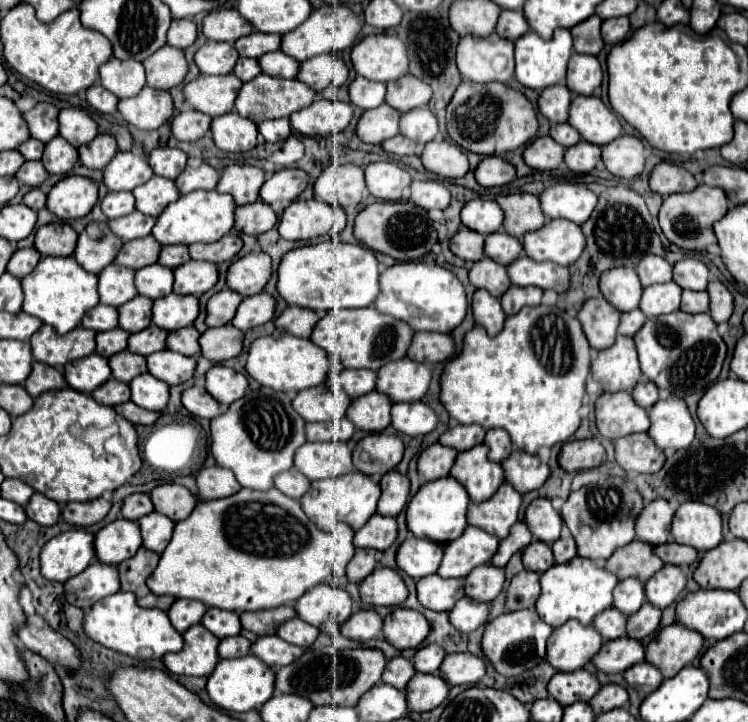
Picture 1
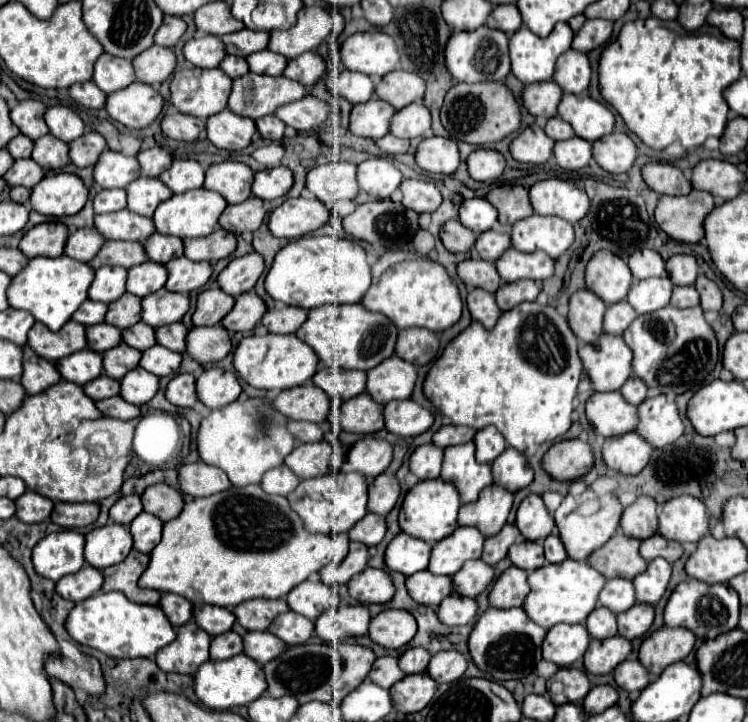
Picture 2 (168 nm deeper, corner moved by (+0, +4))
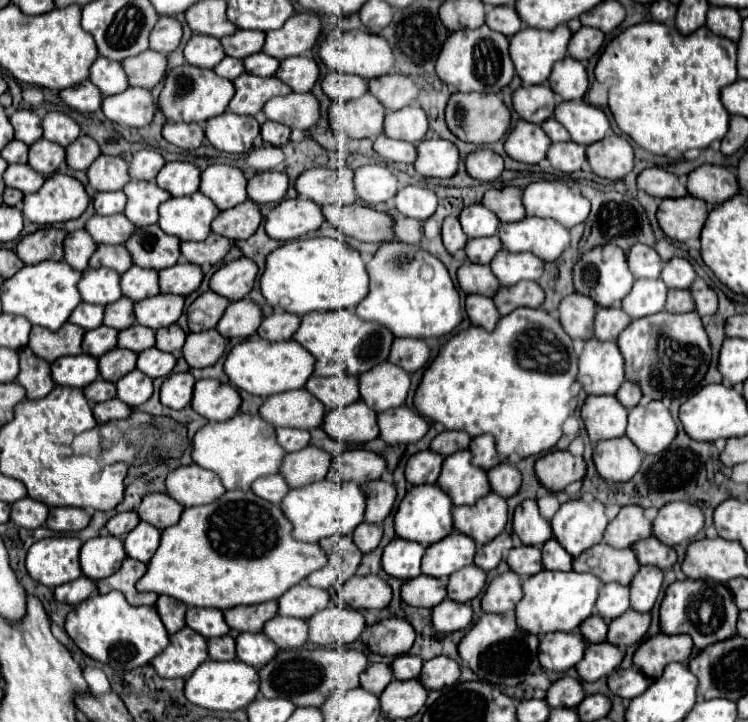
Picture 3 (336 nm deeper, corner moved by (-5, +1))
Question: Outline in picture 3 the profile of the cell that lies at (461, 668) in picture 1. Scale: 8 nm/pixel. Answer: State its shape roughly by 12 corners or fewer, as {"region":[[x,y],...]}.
{"region":[[452,658],[424,662],[418,680],[426,690],[456,684],[460,668]]}

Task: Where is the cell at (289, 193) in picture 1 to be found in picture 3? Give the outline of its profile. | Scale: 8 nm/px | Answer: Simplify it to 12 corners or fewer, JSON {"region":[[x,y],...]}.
{"region":[[260,172],[248,180],[248,198],[276,204],[288,190],[284,172]]}

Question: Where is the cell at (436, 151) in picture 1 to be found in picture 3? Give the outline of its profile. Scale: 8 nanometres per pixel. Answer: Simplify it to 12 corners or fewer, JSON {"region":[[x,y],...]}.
{"region":[[442,138],[418,144],[414,170],[452,178],[458,148]]}

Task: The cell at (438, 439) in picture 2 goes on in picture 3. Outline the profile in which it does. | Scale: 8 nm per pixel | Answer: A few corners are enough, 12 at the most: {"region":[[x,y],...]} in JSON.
{"region":[[440,432],[430,442],[430,450],[442,456],[466,450],[466,432]]}

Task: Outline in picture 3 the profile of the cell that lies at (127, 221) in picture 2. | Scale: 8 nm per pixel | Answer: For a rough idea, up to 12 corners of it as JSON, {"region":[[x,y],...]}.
{"region":[[94,214],[84,230],[96,244],[124,244],[136,226],[124,214]]}

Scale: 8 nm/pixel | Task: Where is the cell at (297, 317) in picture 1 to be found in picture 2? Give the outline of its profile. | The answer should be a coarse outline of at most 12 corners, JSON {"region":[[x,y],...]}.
{"region":[[301,307],[271,309],[261,323],[269,333],[295,333],[307,319]]}

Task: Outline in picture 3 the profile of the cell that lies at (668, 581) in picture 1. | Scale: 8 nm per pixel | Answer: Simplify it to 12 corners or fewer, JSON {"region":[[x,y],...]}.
{"region":[[640,566],[630,588],[630,608],[650,612],[664,572]]}

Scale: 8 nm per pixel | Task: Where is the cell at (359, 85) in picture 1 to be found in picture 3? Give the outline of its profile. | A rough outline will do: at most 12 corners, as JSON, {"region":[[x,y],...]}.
{"region":[[328,72],[322,90],[332,100],[354,100],[368,92],[360,76]]}

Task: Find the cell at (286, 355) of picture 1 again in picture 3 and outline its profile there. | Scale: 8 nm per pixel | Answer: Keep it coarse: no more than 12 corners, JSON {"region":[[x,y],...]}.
{"region":[[248,338],[224,360],[260,398],[302,388],[314,356],[294,340]]}

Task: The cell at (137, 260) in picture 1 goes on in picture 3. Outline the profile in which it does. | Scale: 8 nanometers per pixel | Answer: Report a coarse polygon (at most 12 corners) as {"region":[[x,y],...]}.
{"region":[[98,244],[90,268],[118,274],[132,266],[124,246]]}

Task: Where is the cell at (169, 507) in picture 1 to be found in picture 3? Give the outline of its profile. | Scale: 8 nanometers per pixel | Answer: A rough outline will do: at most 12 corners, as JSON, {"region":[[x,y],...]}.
{"region":[[148,494],[138,518],[164,530],[184,508],[168,494]]}

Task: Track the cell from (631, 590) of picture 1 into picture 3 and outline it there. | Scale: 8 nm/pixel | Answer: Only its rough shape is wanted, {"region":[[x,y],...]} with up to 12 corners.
{"region":[[604,584],[596,614],[606,622],[630,608],[628,586]]}

